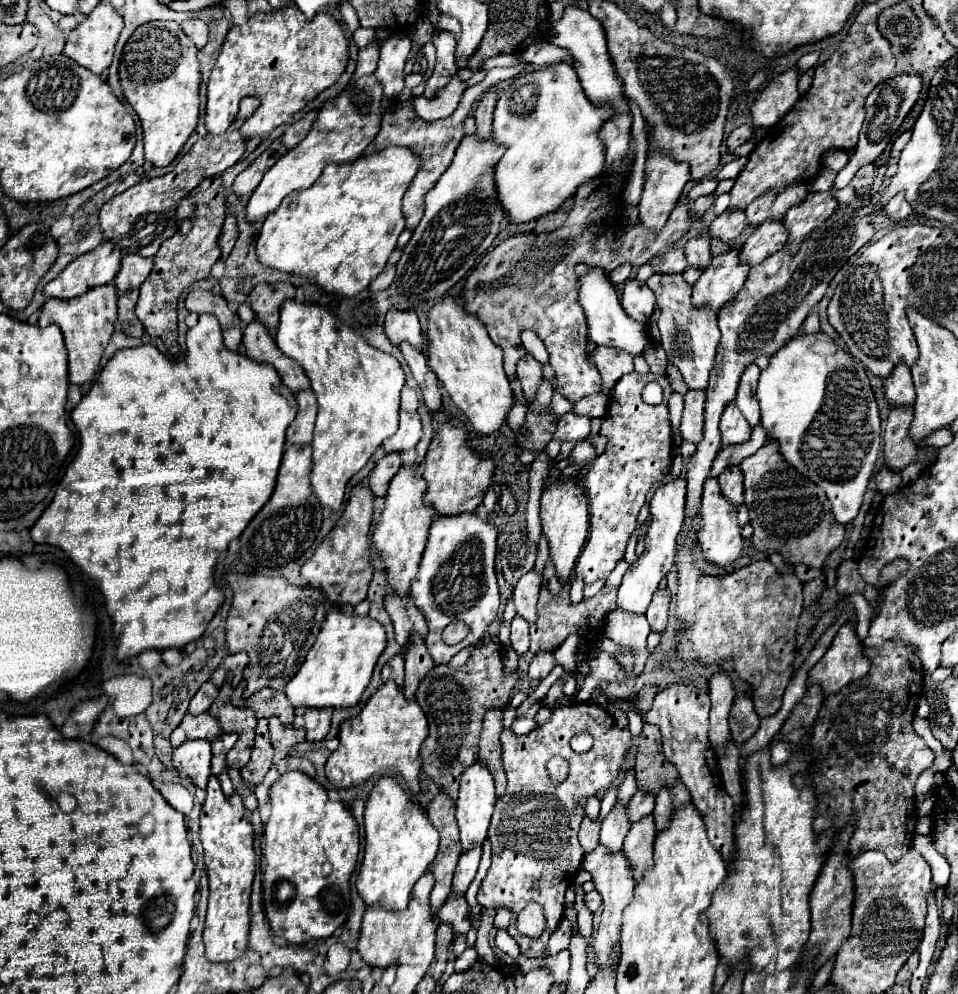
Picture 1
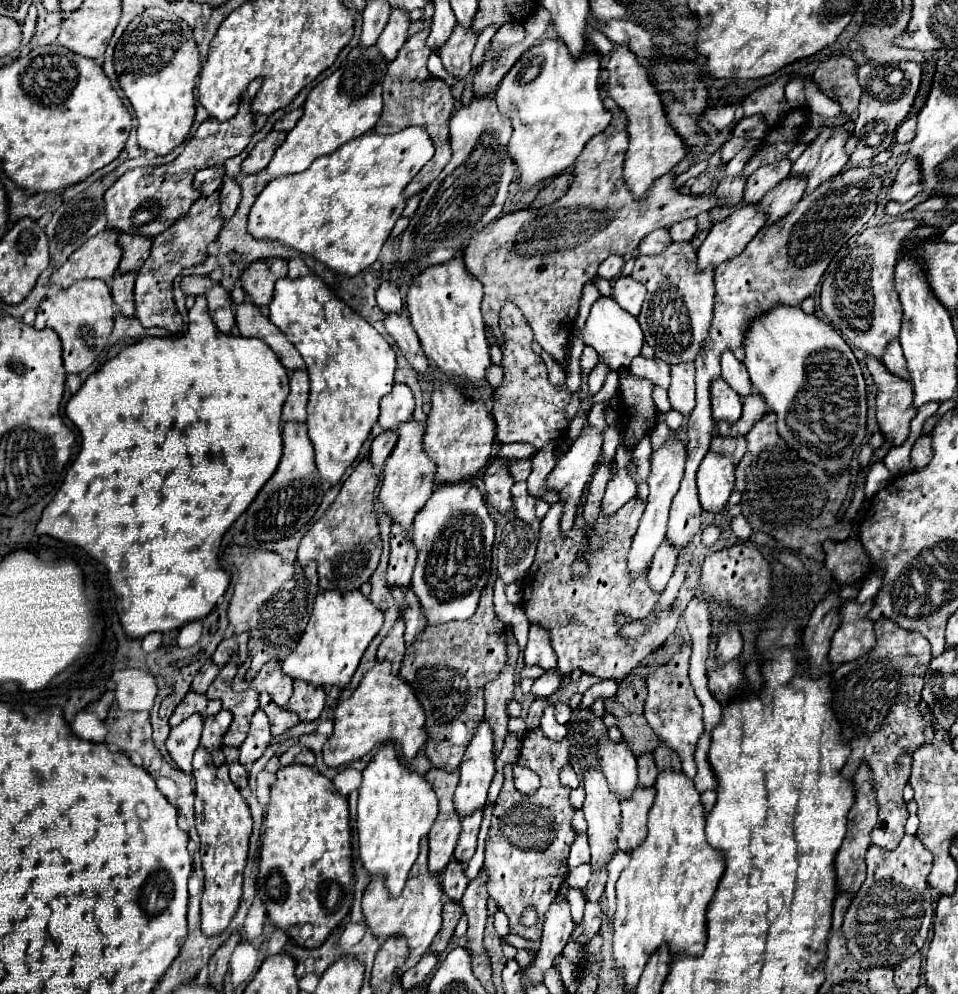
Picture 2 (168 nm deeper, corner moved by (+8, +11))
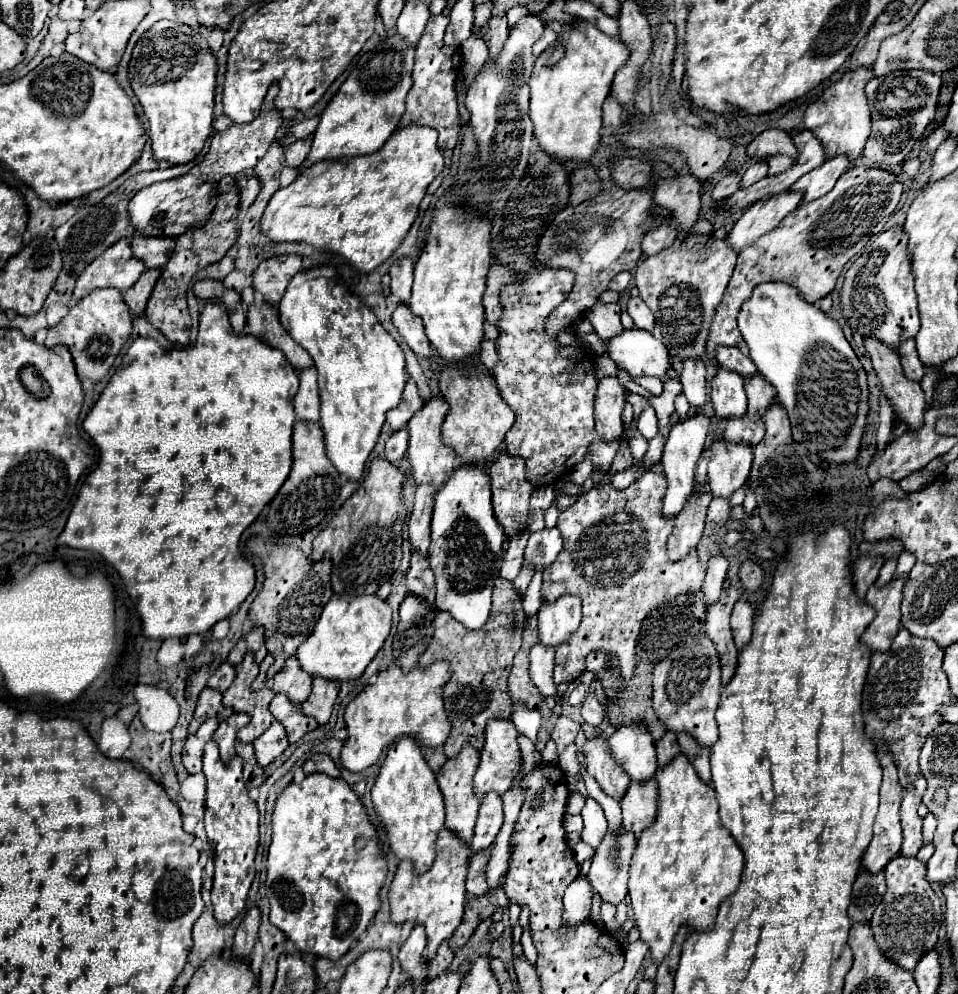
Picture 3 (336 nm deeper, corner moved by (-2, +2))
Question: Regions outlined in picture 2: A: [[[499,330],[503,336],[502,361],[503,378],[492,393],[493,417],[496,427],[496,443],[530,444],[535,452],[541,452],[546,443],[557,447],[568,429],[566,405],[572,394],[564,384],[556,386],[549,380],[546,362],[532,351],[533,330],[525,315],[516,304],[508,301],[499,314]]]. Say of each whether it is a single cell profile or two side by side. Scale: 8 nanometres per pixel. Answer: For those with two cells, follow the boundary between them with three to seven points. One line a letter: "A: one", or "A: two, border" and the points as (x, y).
A: one

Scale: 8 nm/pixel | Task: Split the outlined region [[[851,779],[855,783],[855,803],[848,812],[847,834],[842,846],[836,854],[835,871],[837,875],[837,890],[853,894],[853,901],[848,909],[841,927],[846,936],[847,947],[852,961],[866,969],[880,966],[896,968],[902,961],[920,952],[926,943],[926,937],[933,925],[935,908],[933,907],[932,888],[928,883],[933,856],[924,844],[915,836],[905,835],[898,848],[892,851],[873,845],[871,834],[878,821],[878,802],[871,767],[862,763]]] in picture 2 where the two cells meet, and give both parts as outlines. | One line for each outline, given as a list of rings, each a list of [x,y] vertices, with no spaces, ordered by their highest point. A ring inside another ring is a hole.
[[[862,763],[851,779],[855,783],[855,803],[848,812],[847,834],[836,854],[834,867],[837,875],[837,890],[854,895],[862,886],[867,874],[866,853],[868,848],[873,845],[871,834],[878,821],[879,807],[876,802],[875,782],[869,764]]]
[[[905,835],[898,848],[892,851],[871,845],[866,853],[867,874],[862,886],[854,894],[841,927],[846,936],[847,947],[852,961],[866,969],[880,966],[896,968],[902,961],[920,952],[926,943],[926,937],[933,925],[935,908],[933,907],[932,888],[928,883],[933,856],[924,844],[915,836]]]

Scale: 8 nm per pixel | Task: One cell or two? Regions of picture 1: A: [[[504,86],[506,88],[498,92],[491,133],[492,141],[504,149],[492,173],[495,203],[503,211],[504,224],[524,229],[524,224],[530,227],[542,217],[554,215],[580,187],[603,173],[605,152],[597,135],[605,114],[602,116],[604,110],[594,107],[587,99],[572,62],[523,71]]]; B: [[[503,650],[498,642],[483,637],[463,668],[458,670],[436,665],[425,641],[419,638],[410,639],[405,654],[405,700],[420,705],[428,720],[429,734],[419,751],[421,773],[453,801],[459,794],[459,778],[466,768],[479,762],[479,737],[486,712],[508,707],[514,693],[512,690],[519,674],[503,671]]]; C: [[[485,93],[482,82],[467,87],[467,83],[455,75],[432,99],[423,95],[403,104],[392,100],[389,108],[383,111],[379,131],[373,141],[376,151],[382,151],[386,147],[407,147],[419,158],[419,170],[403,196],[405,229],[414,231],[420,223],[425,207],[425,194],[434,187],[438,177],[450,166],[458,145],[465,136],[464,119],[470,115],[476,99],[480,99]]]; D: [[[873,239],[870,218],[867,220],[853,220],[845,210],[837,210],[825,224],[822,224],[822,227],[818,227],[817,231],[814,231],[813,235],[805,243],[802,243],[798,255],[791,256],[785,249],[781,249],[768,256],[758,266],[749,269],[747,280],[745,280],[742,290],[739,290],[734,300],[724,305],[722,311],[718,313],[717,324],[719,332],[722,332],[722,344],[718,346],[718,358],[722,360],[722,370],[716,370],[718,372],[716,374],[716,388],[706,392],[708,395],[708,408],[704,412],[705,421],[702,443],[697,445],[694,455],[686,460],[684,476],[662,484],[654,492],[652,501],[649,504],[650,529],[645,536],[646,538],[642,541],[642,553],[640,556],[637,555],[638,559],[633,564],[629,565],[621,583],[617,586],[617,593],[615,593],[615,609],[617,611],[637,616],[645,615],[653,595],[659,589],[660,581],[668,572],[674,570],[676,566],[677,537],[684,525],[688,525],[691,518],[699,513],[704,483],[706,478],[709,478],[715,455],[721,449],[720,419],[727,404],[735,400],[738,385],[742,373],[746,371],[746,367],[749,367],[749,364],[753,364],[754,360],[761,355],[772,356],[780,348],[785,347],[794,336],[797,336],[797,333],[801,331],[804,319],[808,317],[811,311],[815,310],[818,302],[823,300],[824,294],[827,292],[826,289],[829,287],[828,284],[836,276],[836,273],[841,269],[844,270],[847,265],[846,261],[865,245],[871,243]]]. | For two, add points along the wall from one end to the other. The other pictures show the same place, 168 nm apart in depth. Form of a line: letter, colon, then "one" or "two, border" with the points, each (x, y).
A: one
B: two, border (437, 665), (418, 685), (415, 692), (415, 700)
C: two, border (467, 87), (462, 92), (454, 111), (444, 118), (433, 121), (418, 116), (410, 102)
D: two, border (684, 476), (686, 480), (684, 524)

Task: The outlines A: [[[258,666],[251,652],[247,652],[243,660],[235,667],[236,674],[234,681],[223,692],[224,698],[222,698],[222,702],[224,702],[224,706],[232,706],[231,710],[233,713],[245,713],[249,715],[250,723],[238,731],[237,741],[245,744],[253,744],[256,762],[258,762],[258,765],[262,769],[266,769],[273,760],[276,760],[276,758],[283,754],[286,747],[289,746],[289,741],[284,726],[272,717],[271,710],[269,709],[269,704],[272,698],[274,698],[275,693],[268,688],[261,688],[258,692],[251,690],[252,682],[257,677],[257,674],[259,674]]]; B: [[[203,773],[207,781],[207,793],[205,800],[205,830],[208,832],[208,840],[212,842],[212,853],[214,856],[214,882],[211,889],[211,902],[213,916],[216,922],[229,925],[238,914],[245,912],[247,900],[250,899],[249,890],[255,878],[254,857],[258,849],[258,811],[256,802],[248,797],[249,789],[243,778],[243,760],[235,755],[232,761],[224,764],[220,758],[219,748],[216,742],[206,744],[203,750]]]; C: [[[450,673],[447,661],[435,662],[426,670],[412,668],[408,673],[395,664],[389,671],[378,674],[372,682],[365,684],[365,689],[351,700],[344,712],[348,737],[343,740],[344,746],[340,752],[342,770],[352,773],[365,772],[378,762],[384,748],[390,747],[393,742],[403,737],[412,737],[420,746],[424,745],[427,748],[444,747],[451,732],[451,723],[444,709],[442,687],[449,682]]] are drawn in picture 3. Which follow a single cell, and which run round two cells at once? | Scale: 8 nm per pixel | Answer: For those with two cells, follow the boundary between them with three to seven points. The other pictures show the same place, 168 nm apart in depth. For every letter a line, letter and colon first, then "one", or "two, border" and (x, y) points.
A: two, border (275, 719), (264, 731), (253, 743)
B: one
C: one

